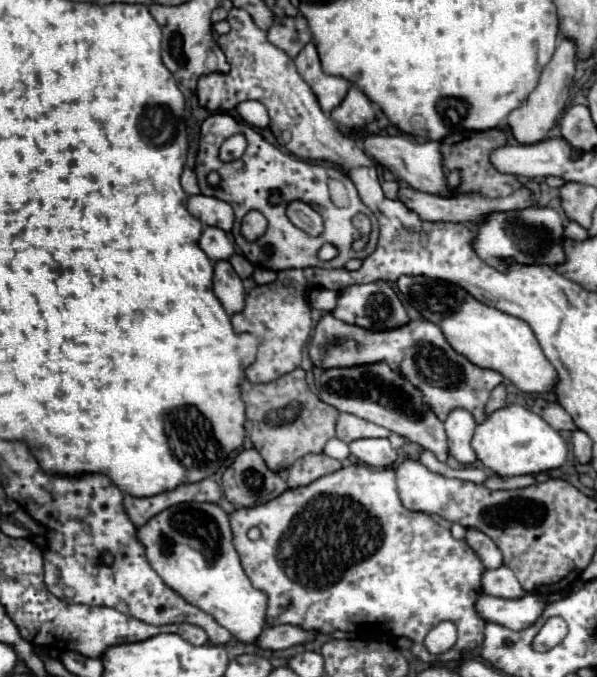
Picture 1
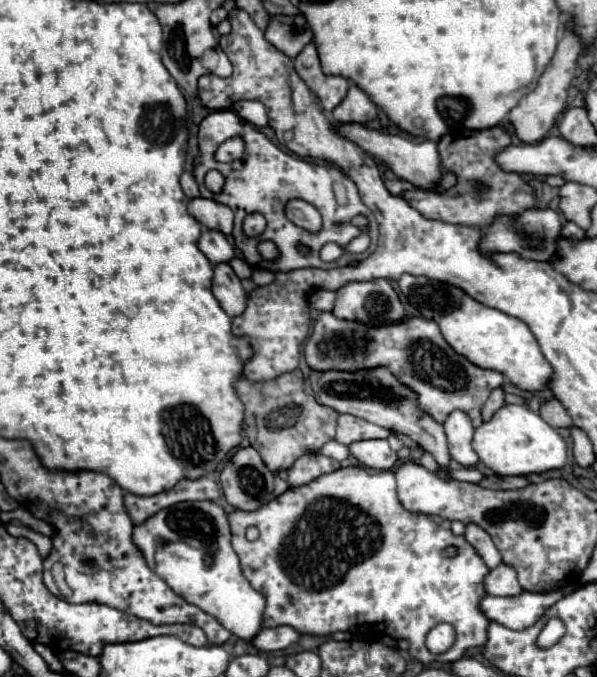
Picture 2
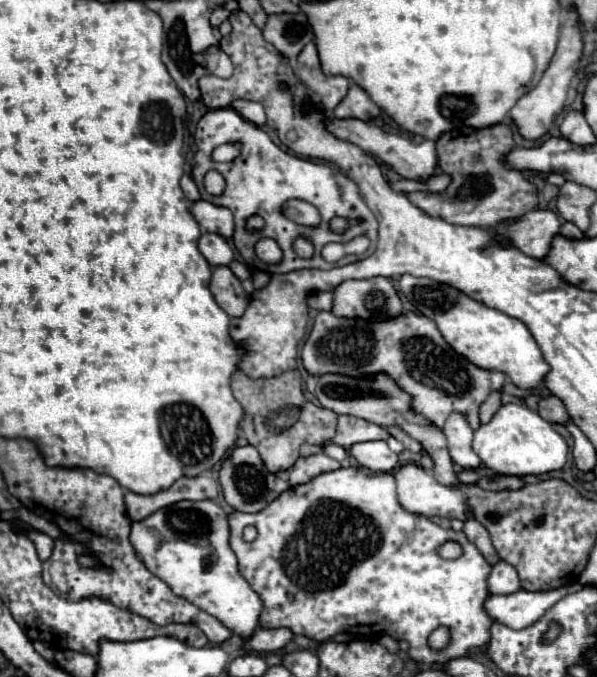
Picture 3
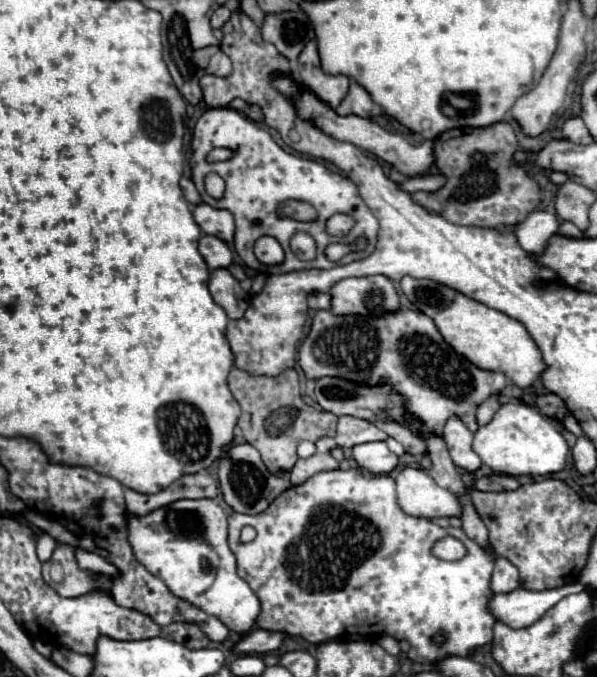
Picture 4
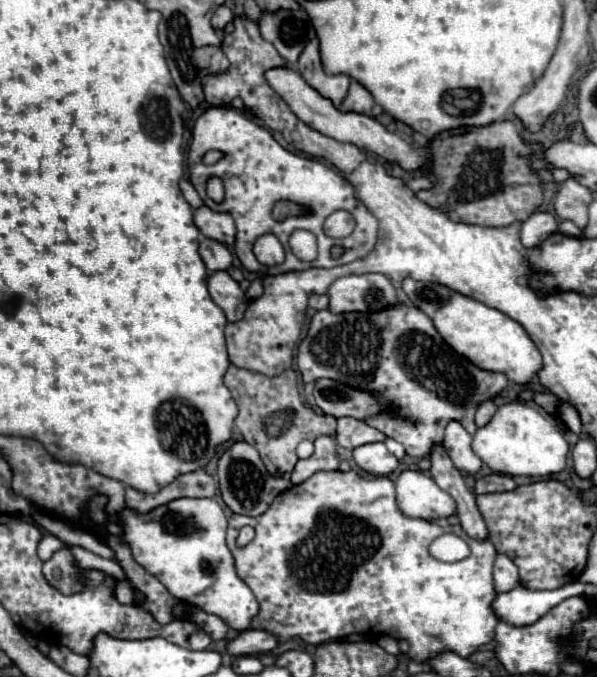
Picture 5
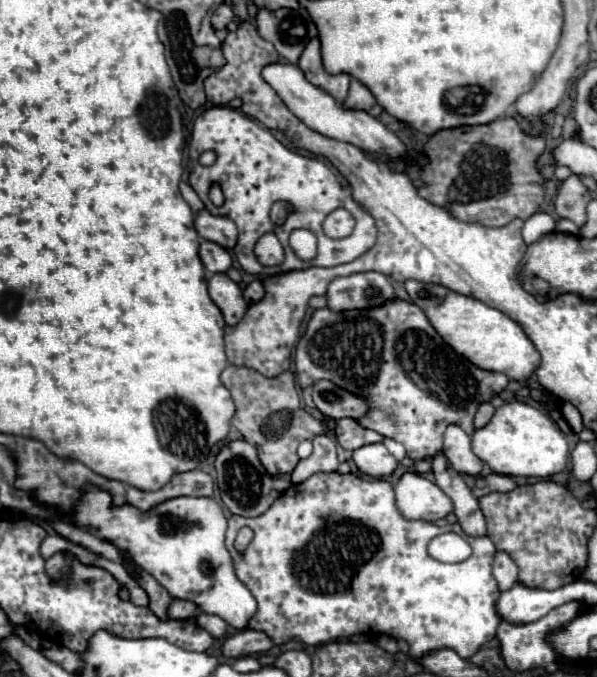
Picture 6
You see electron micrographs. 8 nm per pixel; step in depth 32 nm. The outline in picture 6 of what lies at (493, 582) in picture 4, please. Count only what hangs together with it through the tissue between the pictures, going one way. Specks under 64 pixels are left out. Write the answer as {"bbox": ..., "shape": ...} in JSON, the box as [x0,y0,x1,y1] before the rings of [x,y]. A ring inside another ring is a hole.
{"bbox":[492,552,518,592],"shape":[[[496,552],[494,564],[492,564],[492,574],[494,574],[494,580],[500,588],[500,592],[512,588],[518,582],[518,566],[506,552]]]}

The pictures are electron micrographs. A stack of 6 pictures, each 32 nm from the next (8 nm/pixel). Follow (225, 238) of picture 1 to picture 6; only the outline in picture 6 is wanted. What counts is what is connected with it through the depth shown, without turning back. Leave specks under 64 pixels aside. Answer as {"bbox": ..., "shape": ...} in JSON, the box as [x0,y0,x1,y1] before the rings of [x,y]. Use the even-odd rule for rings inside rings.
{"bbox":[200,240,232,272],"shape":[[[204,240],[200,244],[200,260],[208,272],[226,272],[232,266],[230,252],[210,240]]]}

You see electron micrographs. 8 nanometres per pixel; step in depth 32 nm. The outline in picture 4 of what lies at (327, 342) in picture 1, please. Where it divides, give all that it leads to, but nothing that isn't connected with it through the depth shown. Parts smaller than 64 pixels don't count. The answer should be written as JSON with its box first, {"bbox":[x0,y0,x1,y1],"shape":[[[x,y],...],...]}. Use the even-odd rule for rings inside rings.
{"bbox":[300,310,506,432],"shape":[[[320,310],[310,334],[300,346],[300,366],[306,378],[344,376],[346,380],[380,384],[388,380],[408,398],[408,412],[422,420],[424,432],[440,432],[448,416],[460,416],[472,432],[478,430],[476,408],[488,396],[502,392],[506,376],[474,366],[456,354],[440,336],[436,324],[418,310],[400,310],[382,318],[334,316]]]}

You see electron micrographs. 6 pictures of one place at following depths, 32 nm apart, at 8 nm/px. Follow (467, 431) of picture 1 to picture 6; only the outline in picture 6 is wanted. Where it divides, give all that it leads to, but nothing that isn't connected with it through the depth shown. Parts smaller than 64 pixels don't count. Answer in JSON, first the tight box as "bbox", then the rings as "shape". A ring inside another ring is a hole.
{"bbox":[444,424,482,476],"shape":[[[450,424],[444,432],[444,454],[458,472],[478,476],[482,470],[482,460],[472,452],[470,442],[472,438],[460,426]]]}

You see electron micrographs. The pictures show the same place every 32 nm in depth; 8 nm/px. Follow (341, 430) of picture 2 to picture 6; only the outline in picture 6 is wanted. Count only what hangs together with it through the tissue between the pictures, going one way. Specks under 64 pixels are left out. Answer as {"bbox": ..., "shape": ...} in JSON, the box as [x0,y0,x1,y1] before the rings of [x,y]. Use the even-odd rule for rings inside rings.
{"bbox":[336,418,384,450],"shape":[[[340,418],[336,422],[336,440],[342,448],[346,450],[356,450],[360,446],[366,446],[366,444],[372,444],[372,442],[382,442],[384,436],[370,430],[370,428],[364,428],[360,426],[354,418]]]}

